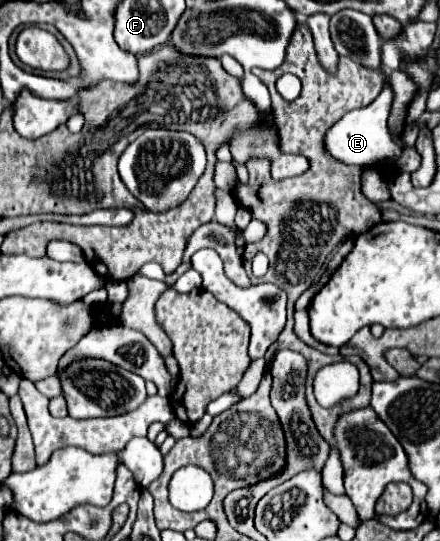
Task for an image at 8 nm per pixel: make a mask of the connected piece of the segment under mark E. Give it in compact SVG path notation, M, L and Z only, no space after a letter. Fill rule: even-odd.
M386 85L384 91L378 95L378 99L374 99L366 109L346 113L336 125L330 127L330 131L326 133L326 139L324 139L326 151L336 161L342 161L346 165L360 165L360 167L396 161L400 157L402 149L398 143L394 143L394 139L386 127L390 103L392 103L392 91L390 91L390 85Z

